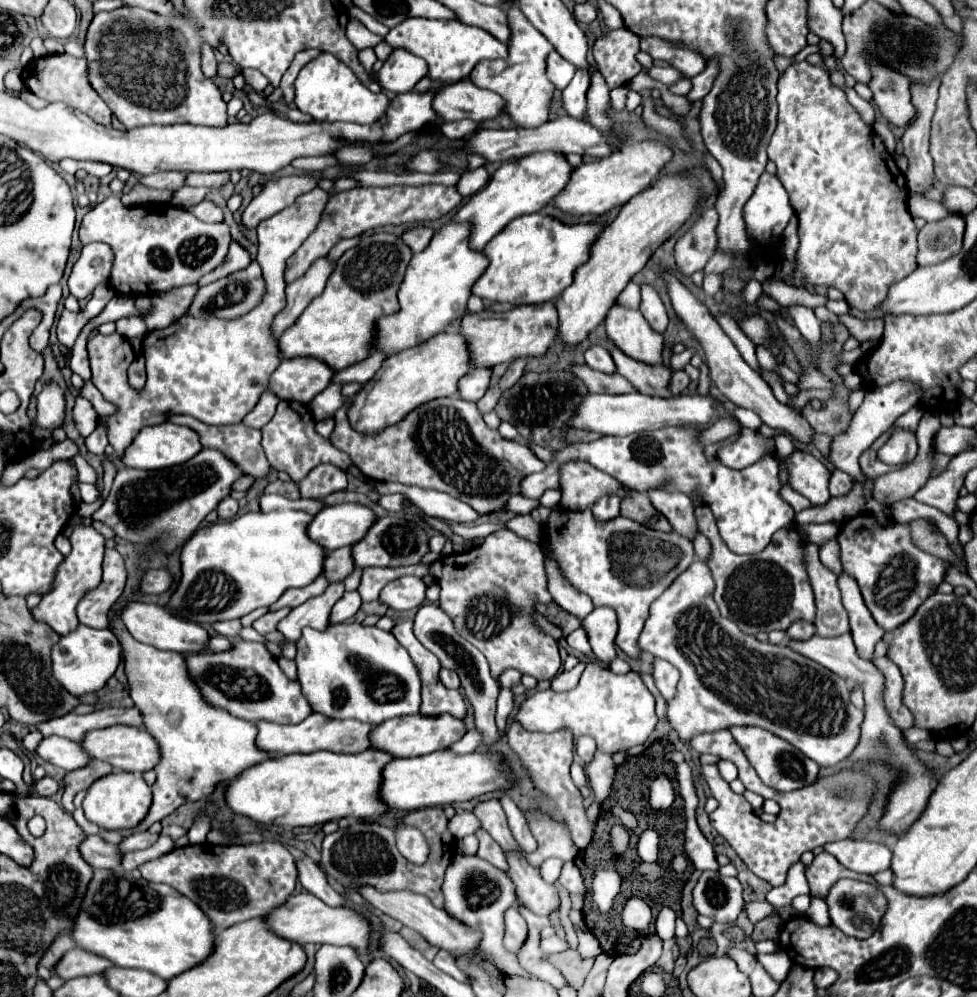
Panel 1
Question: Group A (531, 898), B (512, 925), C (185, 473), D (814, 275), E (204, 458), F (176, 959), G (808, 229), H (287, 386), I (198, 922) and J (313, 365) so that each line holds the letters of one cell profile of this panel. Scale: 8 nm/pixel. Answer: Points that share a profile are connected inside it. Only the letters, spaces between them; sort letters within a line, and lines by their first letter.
A
B
C E
D G
F I
H J

